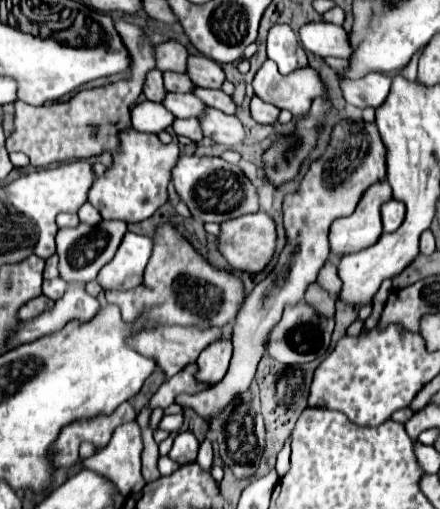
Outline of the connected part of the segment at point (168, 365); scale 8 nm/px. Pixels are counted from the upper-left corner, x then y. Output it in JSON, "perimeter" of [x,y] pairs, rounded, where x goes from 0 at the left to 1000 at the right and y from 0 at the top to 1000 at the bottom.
{"perimeter":[[[350,639],[350,646],[327,646],[323,654],[314,654],[314,662],[305,662],[305,670],[295,670],[295,678],[305,678],[305,686],[314,686],[314,694],[323,694],[327,701],[350,701],[355,717],[373,729],[373,741],[382,749],[391,737],[414,729],[427,713],[441,713],[450,705],[455,690],[505,658],[527,662],[527,642],[509,639],[509,642],[445,646],[445,642],[409,642],[409,639],[405,642]]]}

